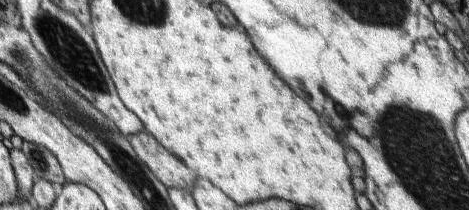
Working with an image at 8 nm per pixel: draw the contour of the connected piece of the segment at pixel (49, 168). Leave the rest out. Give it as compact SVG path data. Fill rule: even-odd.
M22 142L20 144L20 152L28 160L28 164L32 164L34 180L44 178L54 188L60 188L60 186L66 184L66 178L62 176L56 158L48 150L44 150L42 146L36 146L36 144Z

